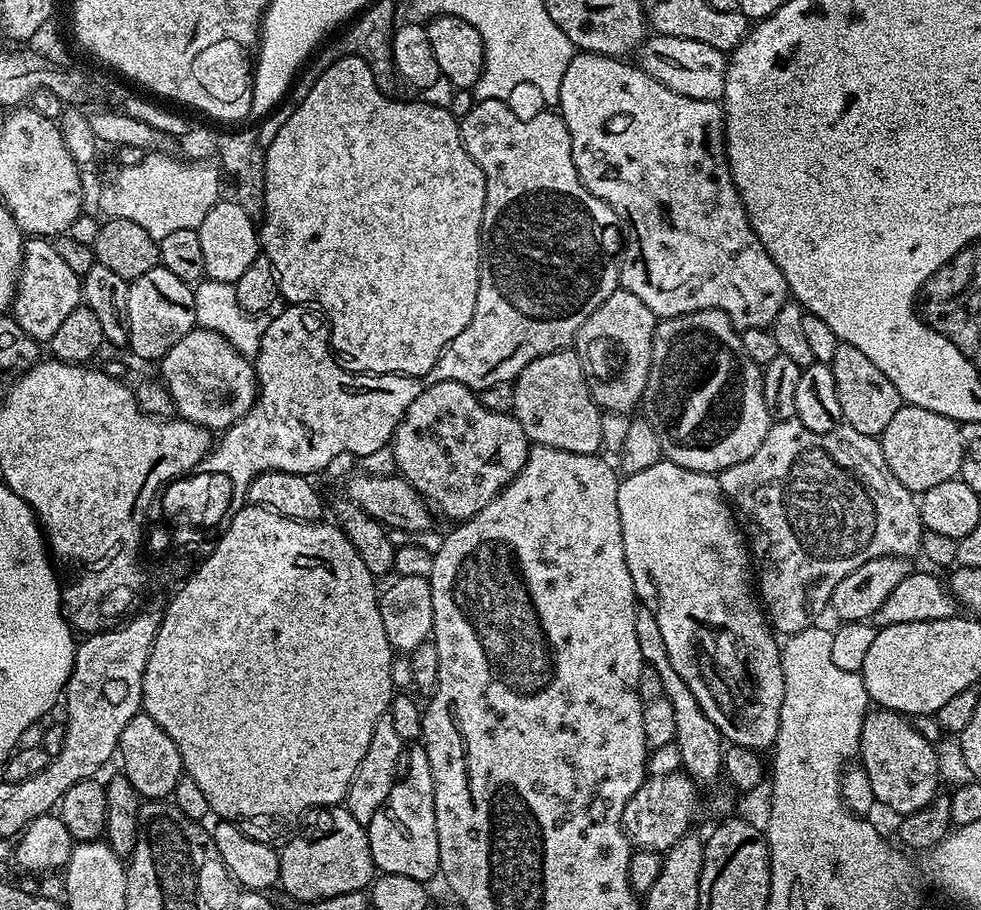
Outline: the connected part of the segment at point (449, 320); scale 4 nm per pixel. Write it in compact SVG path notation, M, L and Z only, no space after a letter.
M346 56L340 61L334 62L328 70L320 78L318 82L310 89L310 94L303 98L297 110L291 115L285 123L282 130L275 135L274 140L270 142L264 151L264 170L265 170L265 208L262 215L262 223L258 228L260 237L260 246L262 254L266 258L270 258L270 266L276 269L276 277L278 278L278 286L280 287L280 295L289 305L292 306L312 306L322 310L323 315L327 317L328 327L331 329L331 350L335 358L340 362L341 366L348 372L357 374L371 374L373 376L381 376L382 374L399 374L402 376L419 376L423 377L438 362L438 358L444 353L450 342L454 342L454 338L458 338L458 334L462 330L466 330L466 326L470 326L470 322L474 318L474 306L478 302L478 286L480 285L480 227L482 226L482 218L484 217L484 207L486 206L486 178L482 174L482 170L474 162L474 158L470 158L470 154L465 150L464 143L460 137L460 125L457 117L451 116L448 108L439 108L433 104L424 103L423 99L416 100L398 100L391 96L384 96L383 92L378 90L375 85L374 75L371 74L370 66L366 64L360 57Z

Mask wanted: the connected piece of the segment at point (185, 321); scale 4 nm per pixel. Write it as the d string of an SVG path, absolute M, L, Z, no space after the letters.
M157 266L131 281L128 289L130 299L126 302L127 347L132 348L133 354L140 360L159 362L187 332L197 327L193 285L182 282L182 278L170 274L170 270Z

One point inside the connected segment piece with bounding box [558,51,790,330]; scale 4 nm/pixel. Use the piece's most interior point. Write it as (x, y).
(658, 159)

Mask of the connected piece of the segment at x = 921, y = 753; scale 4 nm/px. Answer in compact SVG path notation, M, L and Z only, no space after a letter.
M887 710L869 711L862 726L858 760L864 773L870 778L875 803L885 804L892 812L900 812L901 817L925 808L938 795L939 788L936 787L940 784L940 760L936 757L935 750L934 744L913 727L913 721L909 717Z

